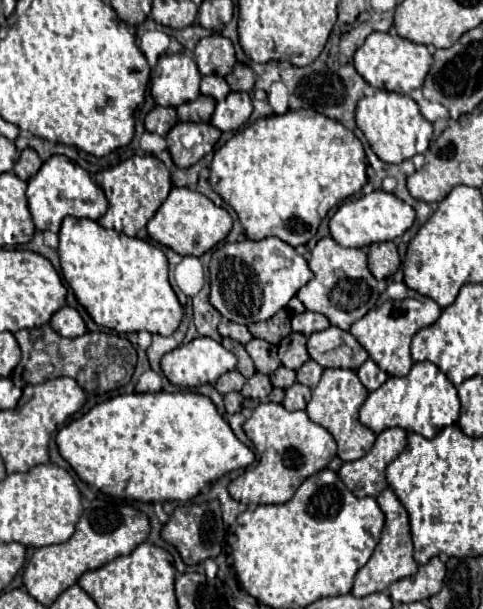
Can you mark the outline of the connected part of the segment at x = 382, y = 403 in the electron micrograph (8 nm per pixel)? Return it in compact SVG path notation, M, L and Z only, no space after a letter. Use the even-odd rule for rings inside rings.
M430 361L414 363L406 377L390 377L384 385L368 395L360 409L360 423L372 429L376 435L390 427L402 427L412 433L420 433L426 439L432 439L444 427L450 427L458 421L460 399L454 385L448 377Z

